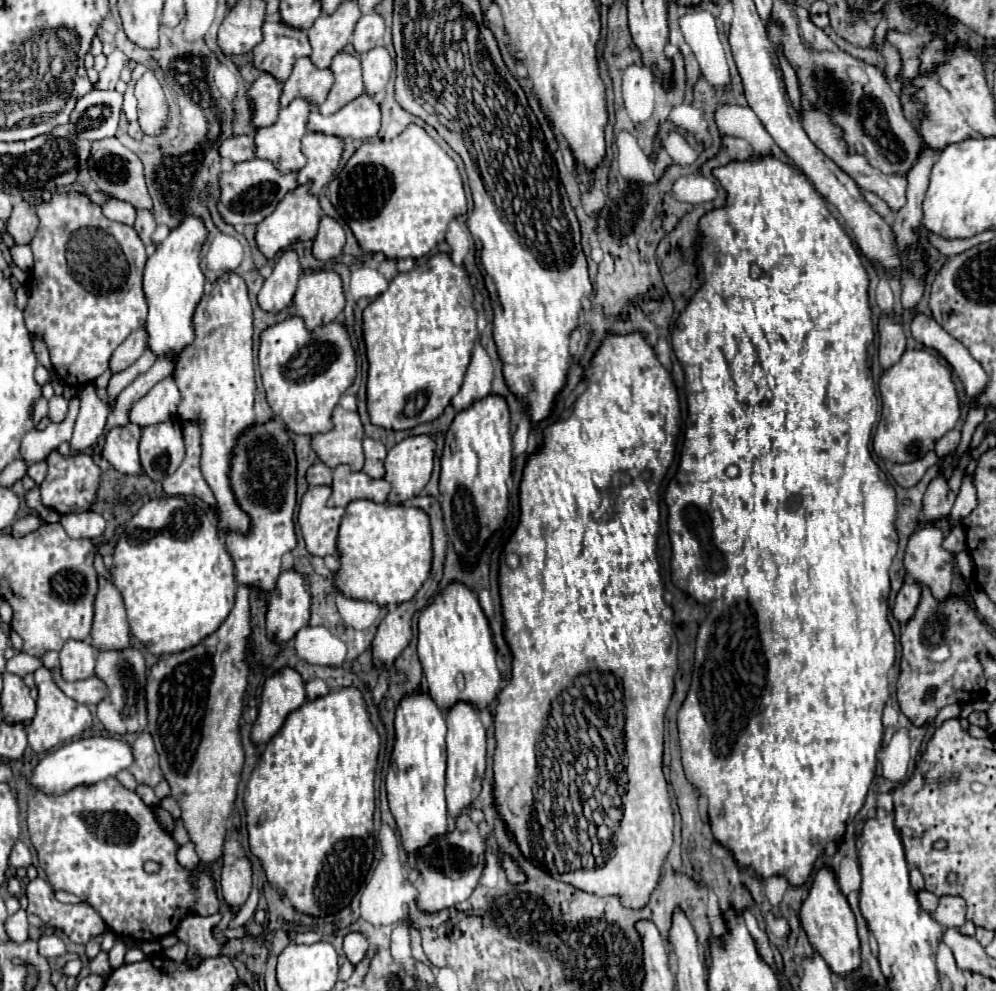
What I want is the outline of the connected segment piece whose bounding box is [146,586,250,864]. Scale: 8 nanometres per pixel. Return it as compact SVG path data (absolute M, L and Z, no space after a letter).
M238 586L236 604L230 610L228 618L222 622L222 626L214 634L204 638L200 644L170 656L162 656L160 662L150 668L146 684L148 732L154 738L160 756L160 768L166 776L166 782L172 788L172 798L182 808L184 828L188 830L188 836L196 846L196 854L202 864L212 864L218 858L222 858L222 846L226 840L226 822L234 808L240 770L244 764L238 720L242 716L242 698L248 678L248 666L244 664L244 648L250 634L248 596L250 590L246 586Z

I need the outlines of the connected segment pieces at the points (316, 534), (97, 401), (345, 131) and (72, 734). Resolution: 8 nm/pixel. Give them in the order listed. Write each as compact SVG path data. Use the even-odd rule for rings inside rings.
M310 486L302 496L298 522L306 548L314 556L338 556L338 528L344 508L328 506L330 486Z
M88 384L86 388L80 390L80 412L76 418L76 426L74 426L74 434L70 440L72 450L82 452L88 446L92 446L92 434L100 434L106 426L108 416L114 412L114 402L110 400L102 400L92 392L92 384Z
M362 94L338 112L322 116L318 110L310 114L308 130L322 134L336 134L342 138L374 138L380 130L382 110L370 94Z
M38 668L34 672L36 678L36 688L38 688L38 710L36 716L32 718L32 722L28 724L28 744L32 746L34 752L48 752L54 746L68 742L72 738L78 738L86 728L90 728L92 724L92 714L88 710L86 704L80 704L72 698L68 698L50 678L48 668Z

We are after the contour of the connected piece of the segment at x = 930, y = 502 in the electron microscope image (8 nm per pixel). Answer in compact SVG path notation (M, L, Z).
M936 476L924 494L924 520L936 522L946 518L954 506L956 494L950 490L948 480L944 476Z

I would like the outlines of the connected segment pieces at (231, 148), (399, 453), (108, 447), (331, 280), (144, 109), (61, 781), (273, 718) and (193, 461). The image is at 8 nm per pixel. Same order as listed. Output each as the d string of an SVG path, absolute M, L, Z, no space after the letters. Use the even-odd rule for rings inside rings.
M244 134L244 136L232 136L222 142L220 146L220 156L230 158L234 162L246 162L256 158L254 154L254 136Z
M428 434L408 436L398 442L386 458L386 480L392 484L390 502L404 502L418 496L434 468L436 442Z
M136 424L110 428L106 432L102 456L122 474L140 474L142 470L138 458L138 442L140 442L140 426Z
M334 270L306 272L298 280L294 294L296 314L304 318L308 330L336 320L344 310L342 278Z
M146 70L144 76L136 82L136 100L138 100L138 124L144 134L158 136L170 120L170 106L162 84L152 70Z
M90 736L80 738L48 754L36 768L30 778L32 786L42 788L46 794L64 794L82 784L96 784L110 776L116 776L120 770L128 768L134 762L134 750L128 742L112 736Z
M282 668L264 682L262 704L252 728L254 744L268 742L284 724L284 718L306 702L304 680L294 668Z
M198 420L184 422L182 436L184 436L184 446L186 446L186 456L180 468L162 482L164 492L170 496L196 496L204 500L214 510L214 514L218 514L216 498L200 472L200 424Z

